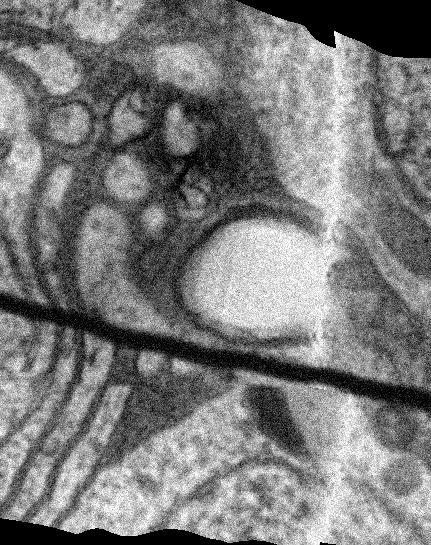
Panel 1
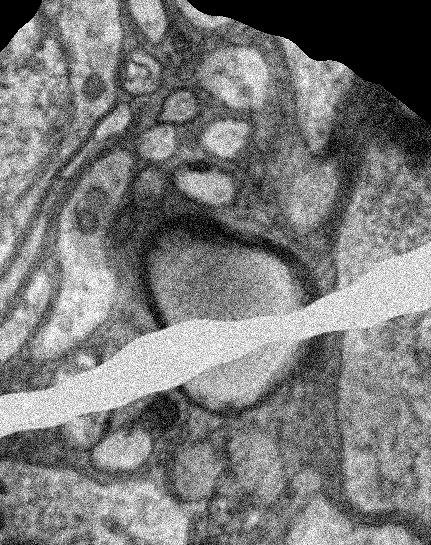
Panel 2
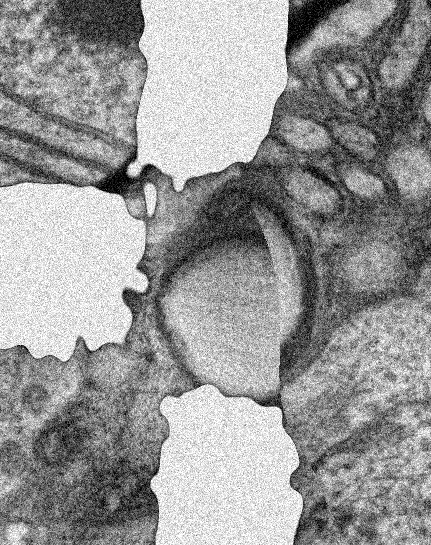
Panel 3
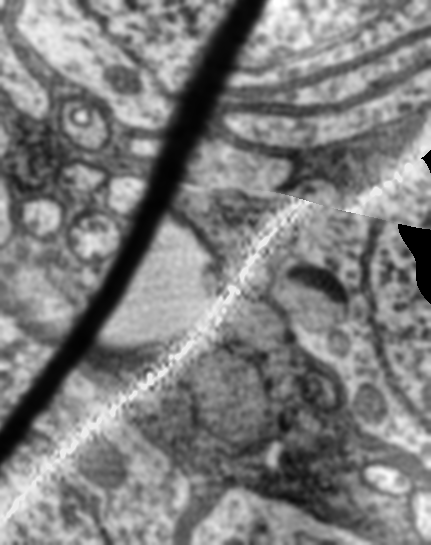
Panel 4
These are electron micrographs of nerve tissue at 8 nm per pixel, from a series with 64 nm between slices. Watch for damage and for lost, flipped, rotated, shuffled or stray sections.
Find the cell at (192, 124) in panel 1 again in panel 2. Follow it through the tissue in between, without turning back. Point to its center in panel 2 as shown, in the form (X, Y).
(222, 140)

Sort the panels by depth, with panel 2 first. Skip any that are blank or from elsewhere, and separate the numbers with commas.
2, 3, 4, 1

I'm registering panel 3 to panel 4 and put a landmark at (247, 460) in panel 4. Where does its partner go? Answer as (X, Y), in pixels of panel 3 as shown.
(137, 501)

